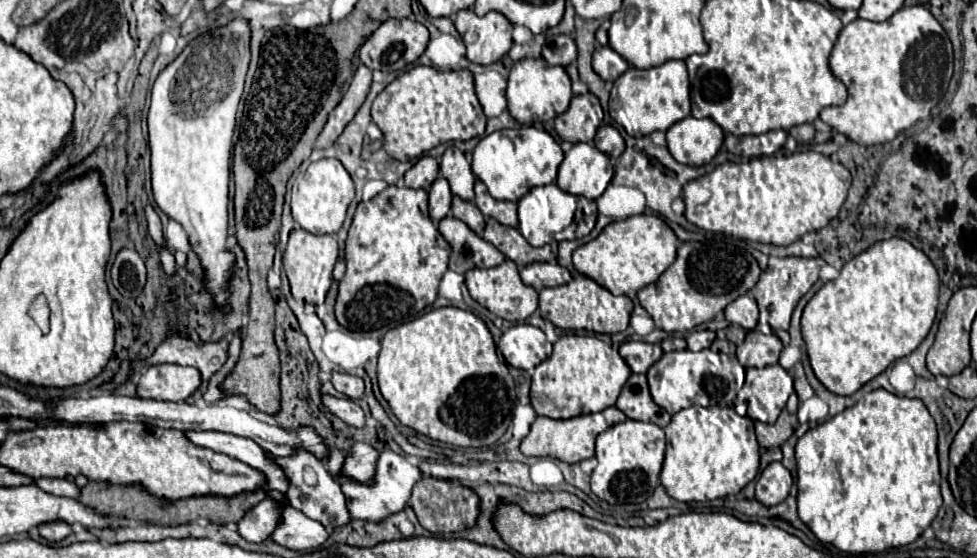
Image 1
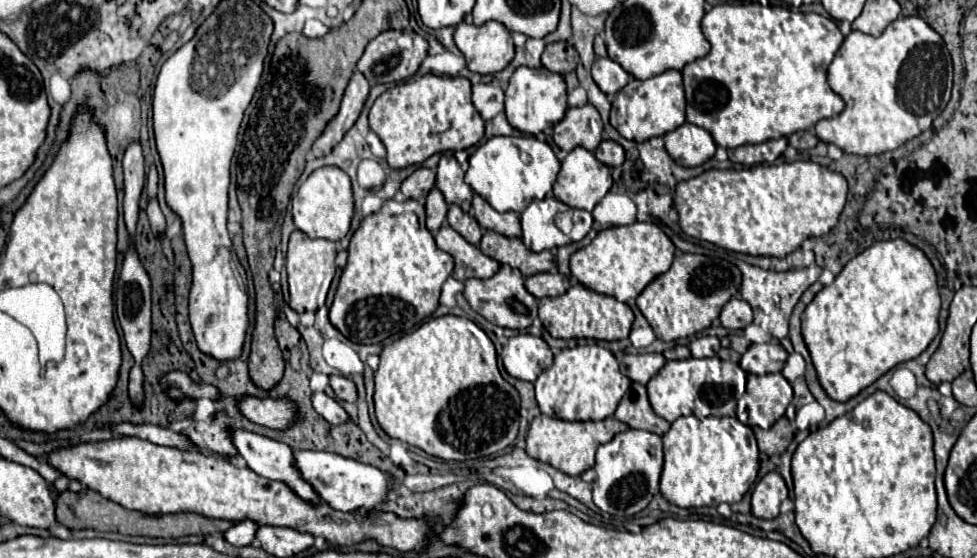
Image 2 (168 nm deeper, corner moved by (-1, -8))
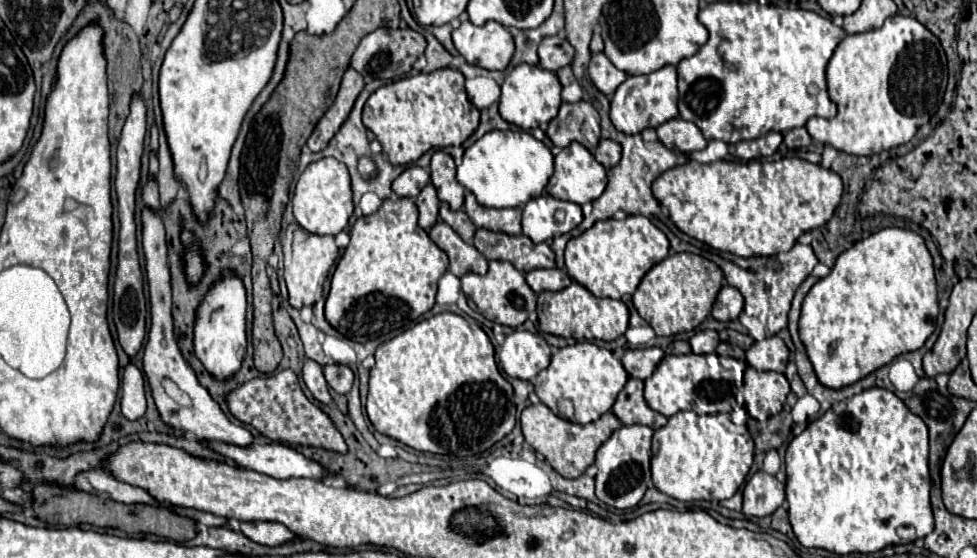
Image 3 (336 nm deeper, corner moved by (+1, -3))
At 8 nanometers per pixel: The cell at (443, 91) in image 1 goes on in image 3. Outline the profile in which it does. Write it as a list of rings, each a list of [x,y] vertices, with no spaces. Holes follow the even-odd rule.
[[[454,68],[416,74],[380,86],[366,100],[362,122],[372,130],[392,164],[414,164],[430,148],[460,146],[480,122],[478,108],[464,92],[464,76]]]

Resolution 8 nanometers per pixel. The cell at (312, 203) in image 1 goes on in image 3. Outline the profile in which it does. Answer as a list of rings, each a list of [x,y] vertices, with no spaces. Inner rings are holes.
[[[322,158],[318,162],[312,162],[298,178],[294,198],[294,218],[296,222],[312,232],[312,234],[330,234],[336,236],[340,230],[348,226],[348,220],[352,216],[352,190],[350,190],[350,174],[342,162],[336,158]]]

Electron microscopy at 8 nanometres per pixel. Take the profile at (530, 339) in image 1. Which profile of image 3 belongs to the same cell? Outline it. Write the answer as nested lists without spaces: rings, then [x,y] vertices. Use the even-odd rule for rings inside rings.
[[[514,330],[506,336],[498,358],[510,378],[530,380],[550,364],[550,346],[540,334]]]

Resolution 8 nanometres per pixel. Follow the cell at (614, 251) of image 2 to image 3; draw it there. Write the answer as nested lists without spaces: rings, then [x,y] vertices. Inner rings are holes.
[[[626,216],[624,220],[602,220],[566,244],[566,272],[586,286],[596,298],[616,298],[634,294],[644,274],[668,256],[670,244],[646,216]]]

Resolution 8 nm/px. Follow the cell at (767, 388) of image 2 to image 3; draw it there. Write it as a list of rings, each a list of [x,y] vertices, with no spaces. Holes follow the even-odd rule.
[[[752,366],[744,370],[743,394],[746,410],[756,420],[778,414],[786,402],[790,384],[784,374],[758,372]]]

